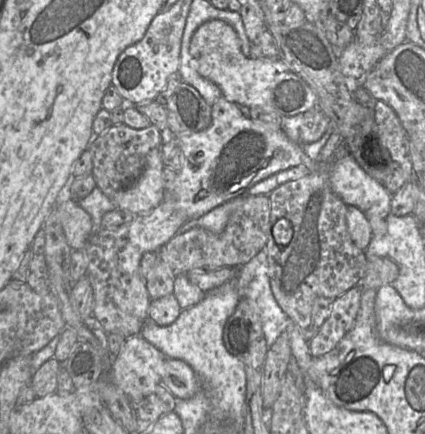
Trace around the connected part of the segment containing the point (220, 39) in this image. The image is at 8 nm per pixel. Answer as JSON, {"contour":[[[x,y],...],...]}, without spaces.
{"contour":[[[213,19],[204,22],[194,32],[190,54],[197,62],[197,72],[215,83],[222,97],[242,107],[262,107],[274,110],[281,116],[303,114],[317,106],[315,91],[281,58],[246,57],[234,28],[228,23]]]}

